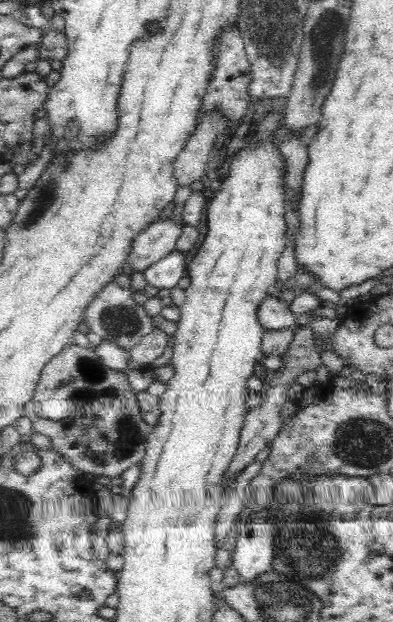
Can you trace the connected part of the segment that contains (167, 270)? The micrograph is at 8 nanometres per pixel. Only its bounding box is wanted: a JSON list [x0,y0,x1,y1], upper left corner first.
[144,249,187,289]

